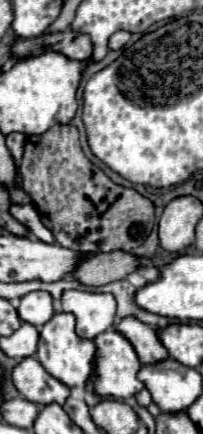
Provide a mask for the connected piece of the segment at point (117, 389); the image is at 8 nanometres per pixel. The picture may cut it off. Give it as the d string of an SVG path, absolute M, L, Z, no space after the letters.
M108 329L104 333L100 333L96 339L96 355L94 355L94 369L92 369L92 391L98 397L110 397L110 399L126 399L130 395L136 395L144 385L142 381L138 381L136 373L142 367L142 363L138 361L138 355L134 351L134 347L130 345L128 339L124 339L118 331Z

